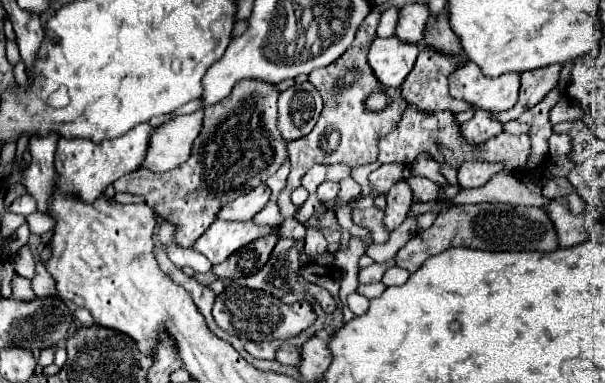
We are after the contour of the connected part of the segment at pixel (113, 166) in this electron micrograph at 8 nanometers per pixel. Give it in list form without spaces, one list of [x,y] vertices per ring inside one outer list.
[[[150,122],[138,124],[130,132],[122,134],[118,138],[102,140],[100,144],[90,142],[88,138],[58,136],[56,164],[54,164],[56,172],[58,172],[58,186],[80,196],[84,202],[94,202],[106,190],[108,184],[112,184],[120,176],[134,172],[142,166],[142,162],[148,154],[148,146],[150,146],[150,138],[152,138],[154,130],[156,128]]]

